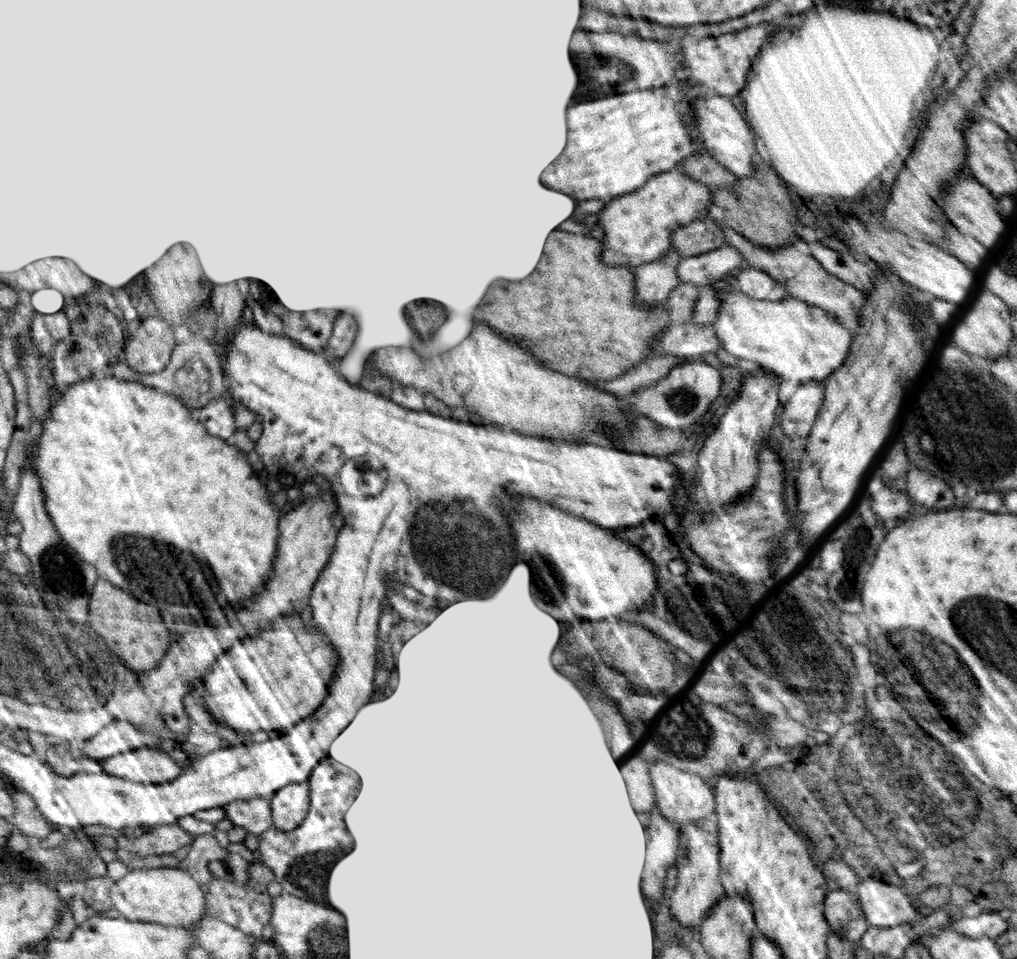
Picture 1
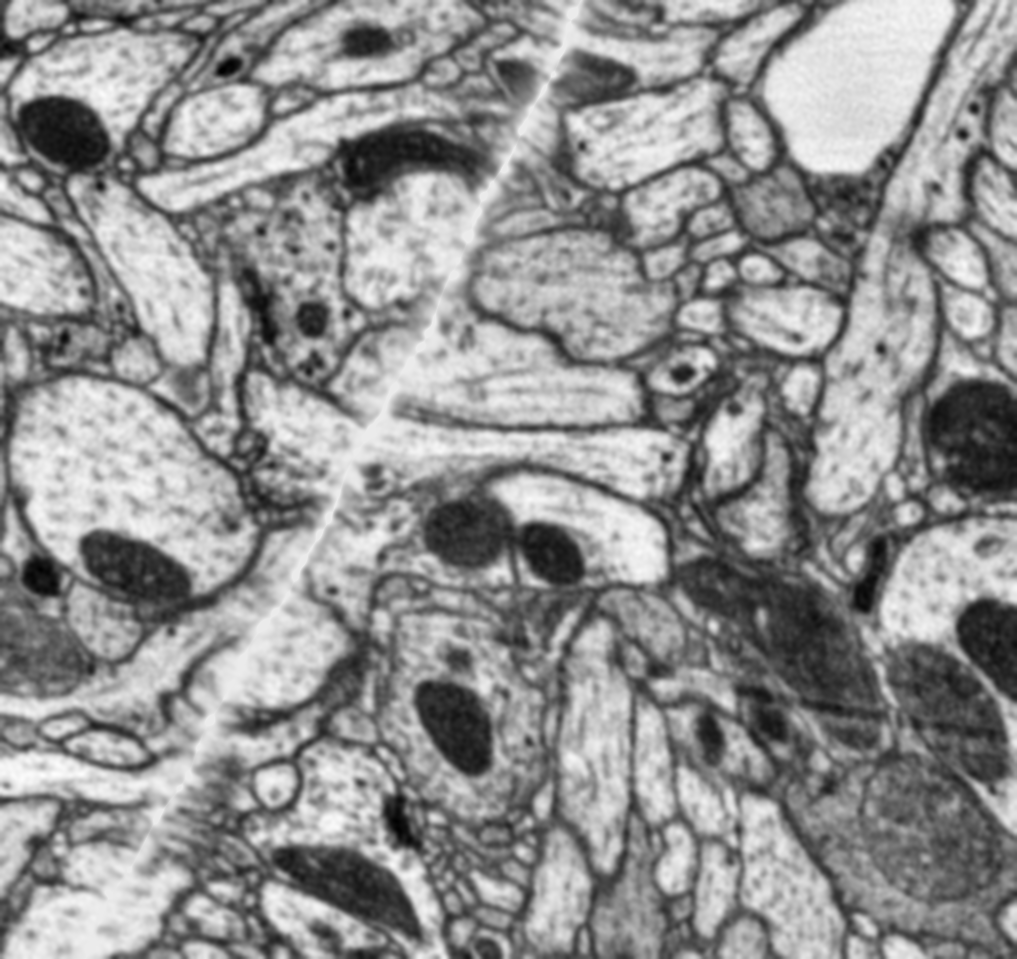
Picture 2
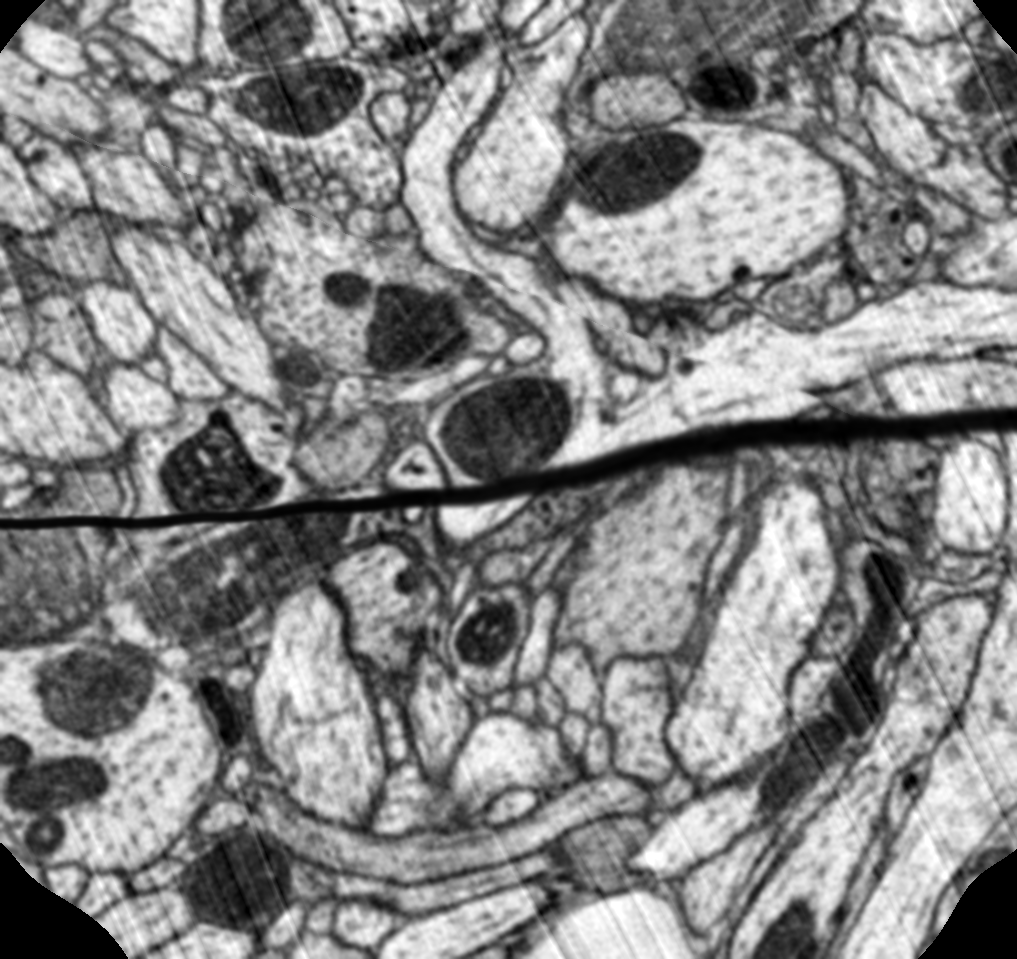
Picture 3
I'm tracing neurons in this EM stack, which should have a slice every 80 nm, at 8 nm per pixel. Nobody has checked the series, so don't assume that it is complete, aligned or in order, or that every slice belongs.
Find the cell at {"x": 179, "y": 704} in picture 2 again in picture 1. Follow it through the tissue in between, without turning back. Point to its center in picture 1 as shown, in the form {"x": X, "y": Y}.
{"x": 196, "y": 707}

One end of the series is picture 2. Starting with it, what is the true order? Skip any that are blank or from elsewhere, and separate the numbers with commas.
2, 1, 3

